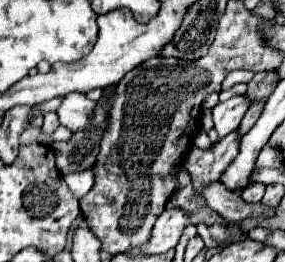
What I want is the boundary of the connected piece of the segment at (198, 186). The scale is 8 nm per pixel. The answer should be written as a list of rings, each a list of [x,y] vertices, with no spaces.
[[[234,131],[228,137],[222,137],[210,151],[202,151],[196,147],[188,151],[184,169],[190,173],[192,187],[198,197],[202,195],[208,183],[214,183],[220,179],[222,171],[236,157],[238,145],[240,145],[240,135]]]

